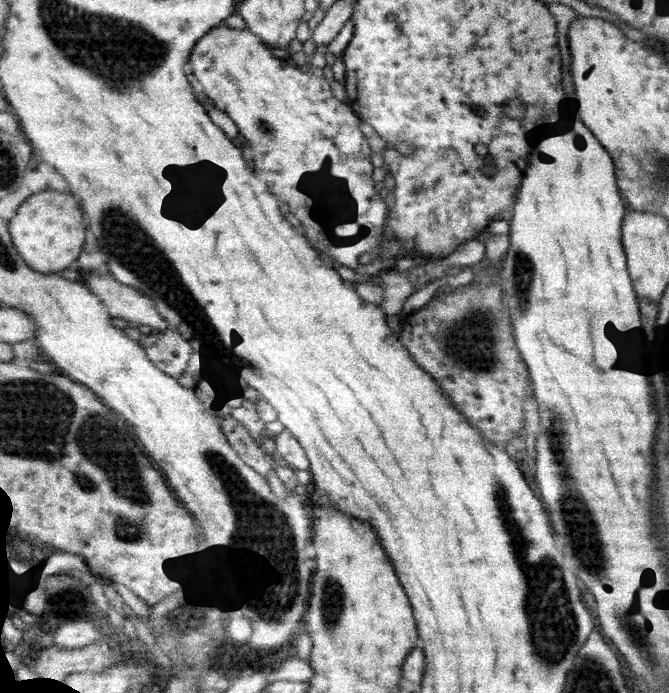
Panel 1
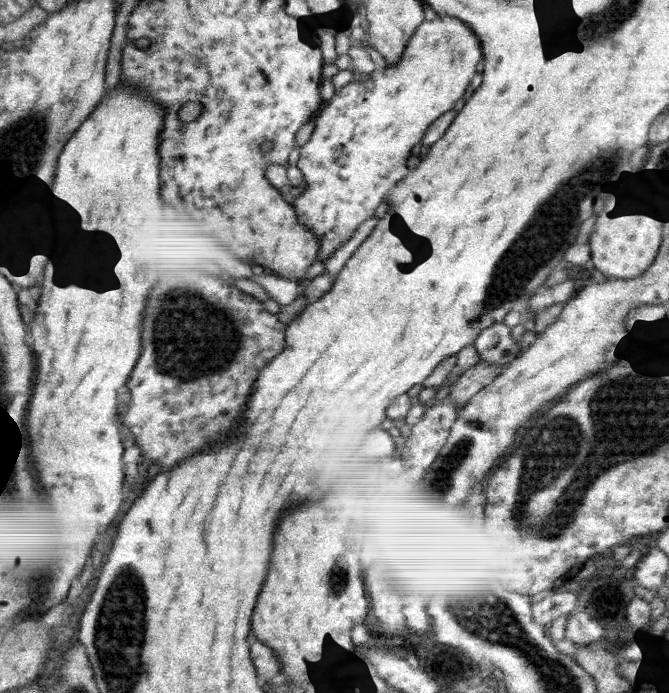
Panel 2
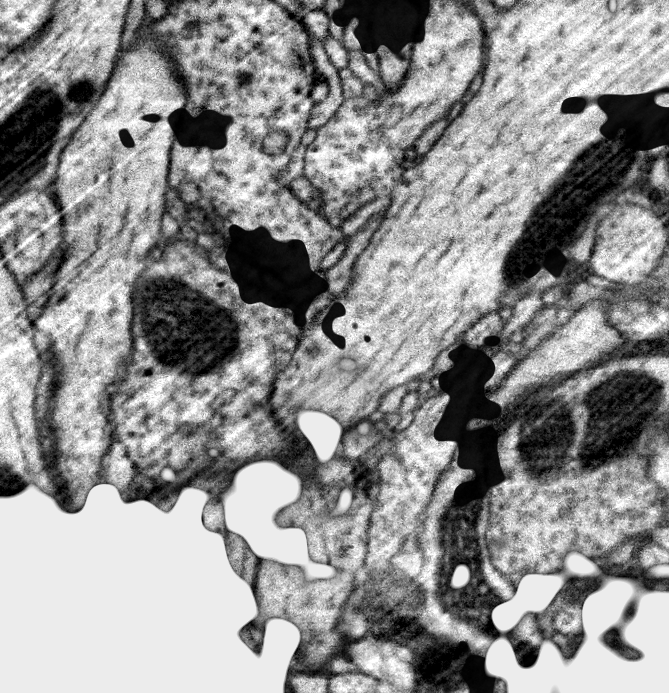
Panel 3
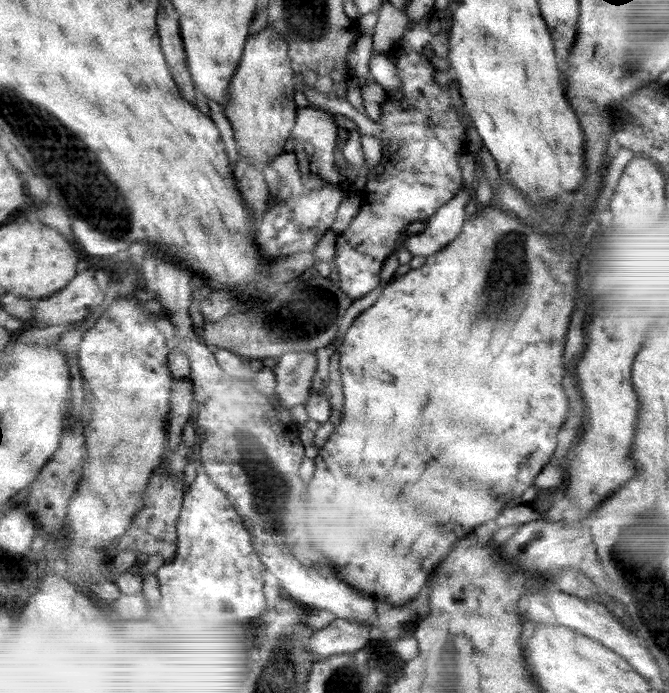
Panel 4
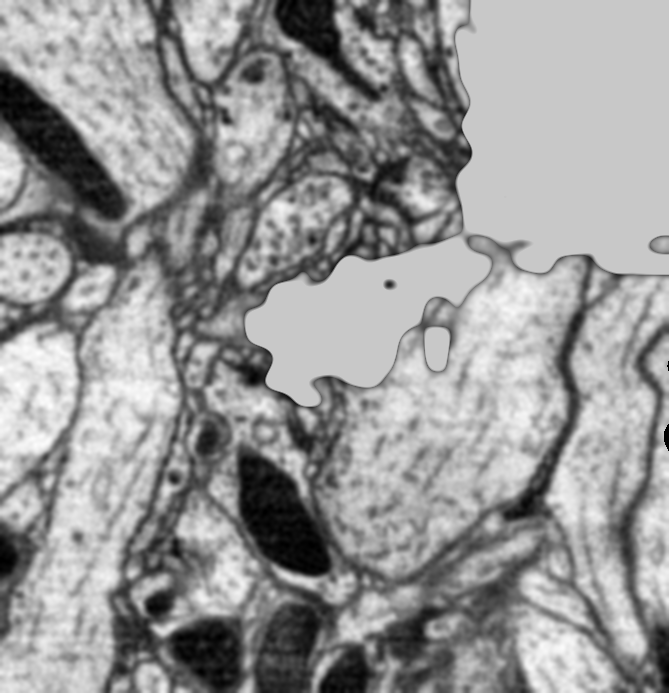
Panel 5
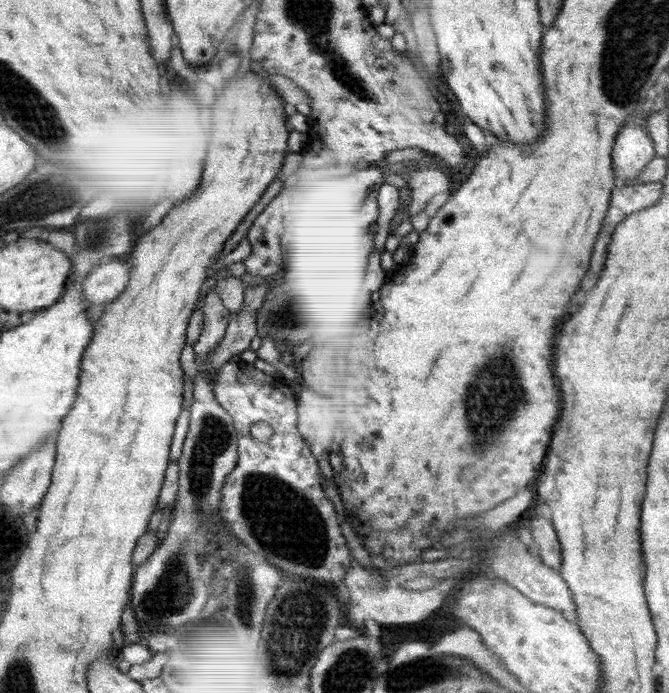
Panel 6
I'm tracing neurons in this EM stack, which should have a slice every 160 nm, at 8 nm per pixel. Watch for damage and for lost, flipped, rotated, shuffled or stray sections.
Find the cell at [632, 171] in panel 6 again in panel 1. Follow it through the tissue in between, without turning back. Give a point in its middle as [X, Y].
[652, 247]

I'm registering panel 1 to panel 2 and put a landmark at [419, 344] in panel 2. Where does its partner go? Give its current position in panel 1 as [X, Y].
[249, 344]

